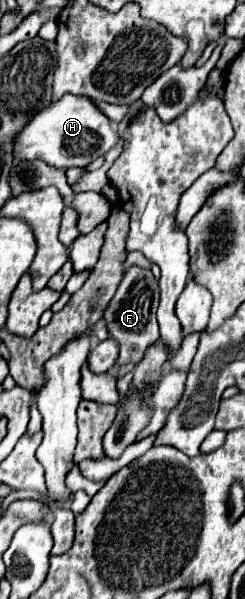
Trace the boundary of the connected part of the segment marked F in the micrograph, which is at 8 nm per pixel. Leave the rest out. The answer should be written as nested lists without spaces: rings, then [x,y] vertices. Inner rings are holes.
[[[129,267],[113,301],[109,303],[109,307],[105,311],[105,323],[107,323],[109,335],[121,347],[117,365],[139,363],[145,355],[147,345],[153,345],[155,341],[159,341],[159,325],[157,325],[157,317],[155,317],[157,307],[159,307],[159,285],[157,285],[157,279],[153,277],[153,273],[147,269]]]

